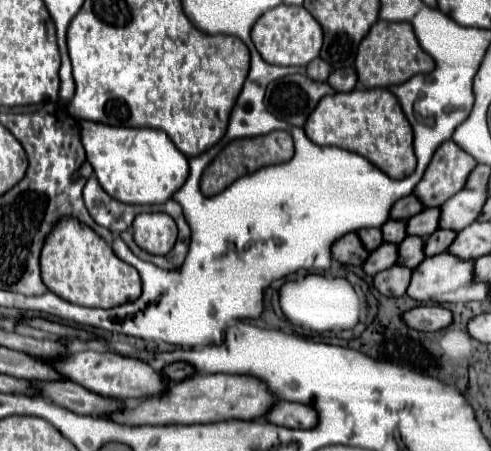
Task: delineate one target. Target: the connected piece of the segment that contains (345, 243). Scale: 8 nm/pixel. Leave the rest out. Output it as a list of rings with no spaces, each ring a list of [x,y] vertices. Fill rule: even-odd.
[[[356,232],[352,234],[346,234],[344,238],[340,238],[334,248],[332,248],[332,256],[336,262],[340,264],[350,264],[350,266],[362,266],[370,252],[364,248],[360,236]]]

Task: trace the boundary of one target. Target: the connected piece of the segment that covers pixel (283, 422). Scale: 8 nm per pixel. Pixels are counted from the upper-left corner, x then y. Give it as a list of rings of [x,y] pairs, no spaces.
[[[280,400],[274,404],[266,420],[278,426],[286,426],[286,428],[306,428],[308,430],[318,424],[318,412],[306,404]]]

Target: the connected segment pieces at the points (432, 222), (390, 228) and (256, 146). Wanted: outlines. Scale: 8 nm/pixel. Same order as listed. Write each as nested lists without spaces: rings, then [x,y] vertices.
[[[426,208],[422,214],[412,216],[408,220],[410,234],[428,238],[432,232],[438,230],[438,220],[440,220],[440,208]]]
[[[388,220],[382,226],[382,232],[386,236],[386,242],[394,242],[400,244],[408,234],[406,234],[406,222],[404,220]]]
[[[276,130],[264,136],[256,136],[256,138],[240,138],[240,140],[232,140],[216,158],[214,162],[204,170],[202,180],[200,180],[200,188],[204,196],[216,196],[220,194],[224,188],[228,188],[234,180],[238,180],[244,174],[252,174],[264,166],[270,164],[282,164],[288,162],[294,156],[294,142],[290,132],[286,130]]]

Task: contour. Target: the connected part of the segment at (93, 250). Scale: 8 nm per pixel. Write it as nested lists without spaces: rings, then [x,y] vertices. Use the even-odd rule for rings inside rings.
[[[78,220],[58,222],[58,226],[46,238],[40,266],[46,288],[78,306],[106,310],[126,302],[134,302],[142,294],[140,274],[130,264],[122,262],[92,228]]]

